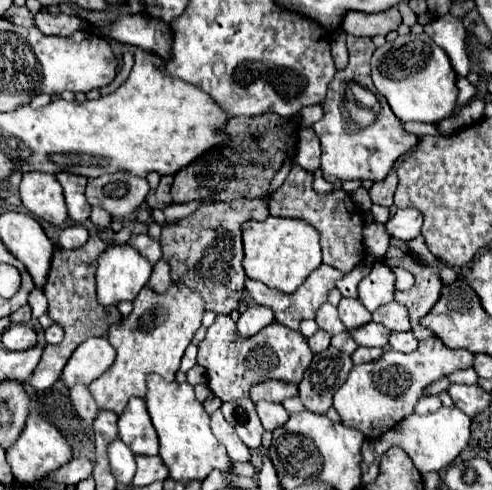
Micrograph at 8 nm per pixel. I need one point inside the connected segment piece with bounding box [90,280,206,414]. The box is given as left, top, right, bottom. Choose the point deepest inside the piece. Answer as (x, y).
(153, 338)

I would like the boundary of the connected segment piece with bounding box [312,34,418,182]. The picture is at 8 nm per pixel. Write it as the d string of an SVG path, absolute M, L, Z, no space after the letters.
M346 36L348 40L348 54L350 54L350 62L344 70L338 70L334 80L330 82L328 88L328 96L322 102L324 108L324 116L322 120L318 120L312 128L316 132L316 136L320 138L320 146L322 146L322 172L324 178L328 182L334 180L384 180L386 174L390 172L392 164L396 162L396 158L400 158L402 154L410 152L416 144L418 144L418 136L410 134L404 130L402 122L394 116L394 112L390 110L386 98L382 96L378 102L382 104L382 110L376 114L376 120L370 126L364 128L356 128L352 118L348 116L348 112L344 110L344 100L346 100L346 84L350 80L358 82L360 86L368 88L370 92L378 94L372 78L370 78L370 58L372 52L376 50L376 46L372 44L370 38L358 38L358 36Z

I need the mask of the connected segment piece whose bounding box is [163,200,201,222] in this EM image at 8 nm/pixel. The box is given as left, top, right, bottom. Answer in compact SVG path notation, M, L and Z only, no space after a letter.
M194 200L186 204L172 203L170 206L167 206L168 208L164 209L163 212L169 221L174 222L197 210L198 206L200 206L200 202L201 200Z

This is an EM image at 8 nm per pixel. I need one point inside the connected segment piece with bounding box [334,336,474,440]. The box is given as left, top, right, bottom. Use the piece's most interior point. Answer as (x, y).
(376, 395)

